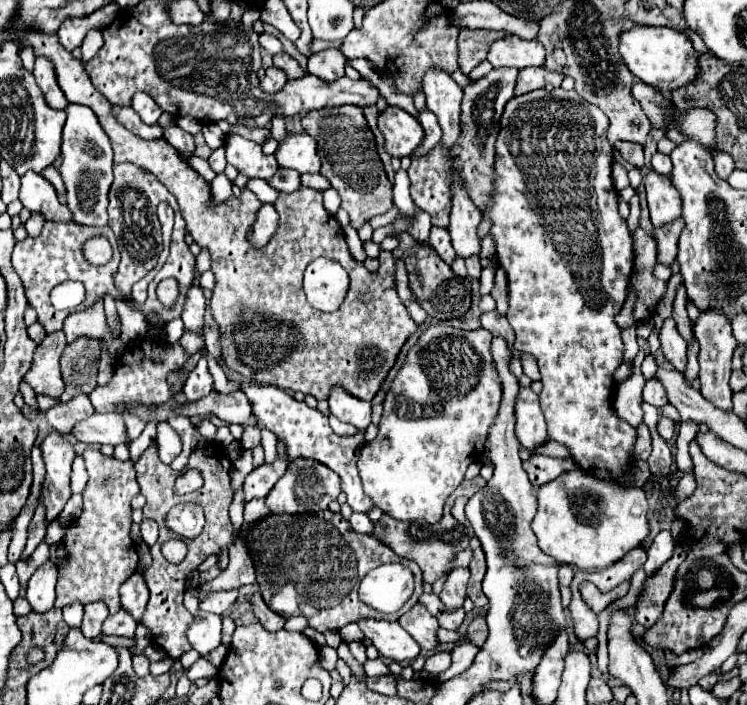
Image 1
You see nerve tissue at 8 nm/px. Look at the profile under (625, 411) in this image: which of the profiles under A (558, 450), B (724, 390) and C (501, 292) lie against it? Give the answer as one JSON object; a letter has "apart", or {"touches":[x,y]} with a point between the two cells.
{"A":"apart","B":"apart","C":"apart"}

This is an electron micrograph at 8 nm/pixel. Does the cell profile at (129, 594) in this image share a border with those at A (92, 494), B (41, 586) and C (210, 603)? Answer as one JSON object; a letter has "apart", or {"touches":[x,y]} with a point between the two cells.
{"A":{"touches":[120,587]},"B":"apart","C":"apart"}

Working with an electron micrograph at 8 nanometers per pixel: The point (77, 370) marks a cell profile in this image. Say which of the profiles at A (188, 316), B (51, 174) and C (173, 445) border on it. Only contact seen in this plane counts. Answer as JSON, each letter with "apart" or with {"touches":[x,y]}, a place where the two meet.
{"A":"apart","B":"apart","C":"apart"}

